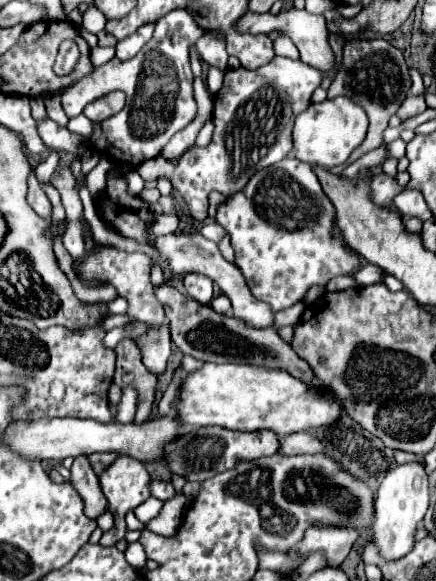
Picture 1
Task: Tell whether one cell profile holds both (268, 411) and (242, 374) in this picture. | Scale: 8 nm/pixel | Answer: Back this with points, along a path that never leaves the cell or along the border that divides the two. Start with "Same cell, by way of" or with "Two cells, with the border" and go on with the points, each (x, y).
Same cell, by way of (257, 388)

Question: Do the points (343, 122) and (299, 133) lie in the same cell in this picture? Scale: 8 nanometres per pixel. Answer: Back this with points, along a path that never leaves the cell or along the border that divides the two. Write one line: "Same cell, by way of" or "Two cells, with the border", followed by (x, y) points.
Same cell, by way of (321, 124)

